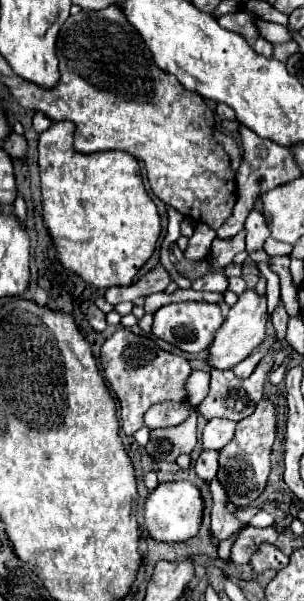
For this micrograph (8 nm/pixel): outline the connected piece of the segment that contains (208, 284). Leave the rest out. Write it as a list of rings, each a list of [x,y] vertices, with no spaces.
[[[209,272],[193,280],[193,290],[209,290],[209,292],[223,294],[227,290],[227,278],[221,272]]]

